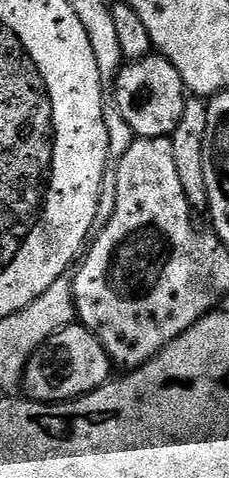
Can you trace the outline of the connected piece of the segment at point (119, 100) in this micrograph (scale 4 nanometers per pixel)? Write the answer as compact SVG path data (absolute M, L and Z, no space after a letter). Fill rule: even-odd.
M151 54L143 60L132 60L123 63L118 75L112 81L114 87L113 107L117 108L120 118L128 122L135 137L167 138L174 135L180 118L184 115L184 106L188 99L188 89L180 78L180 70L172 66L163 56Z

